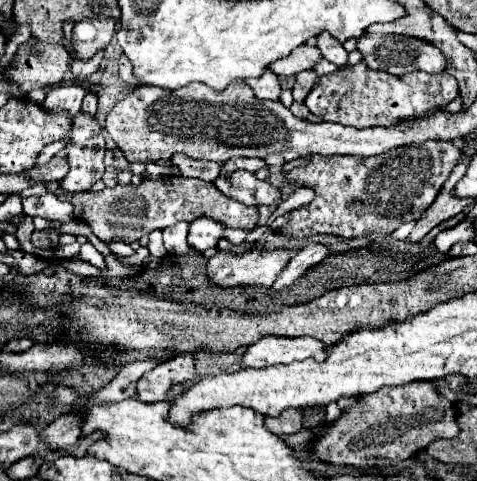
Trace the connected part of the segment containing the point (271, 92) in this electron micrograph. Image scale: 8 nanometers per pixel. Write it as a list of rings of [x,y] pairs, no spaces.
[[[266,70],[260,78],[248,78],[246,84],[254,90],[254,94],[258,98],[264,98],[264,100],[280,100],[280,82],[278,82],[278,76],[270,70]]]

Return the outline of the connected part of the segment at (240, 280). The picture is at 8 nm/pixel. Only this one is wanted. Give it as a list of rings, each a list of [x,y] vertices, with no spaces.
[[[252,250],[240,258],[216,252],[206,264],[206,274],[212,284],[222,288],[268,288],[294,254],[296,250],[266,250],[264,254]]]

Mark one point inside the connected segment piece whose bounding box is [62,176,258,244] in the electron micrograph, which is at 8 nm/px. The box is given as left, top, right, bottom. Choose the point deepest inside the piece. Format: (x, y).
(155, 204)

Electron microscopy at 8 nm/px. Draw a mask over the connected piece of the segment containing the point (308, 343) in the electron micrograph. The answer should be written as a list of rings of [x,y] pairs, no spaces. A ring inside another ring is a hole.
[[[266,336],[246,348],[242,356],[244,368],[268,368],[276,364],[290,364],[296,360],[326,360],[326,346],[314,338],[278,338]]]

